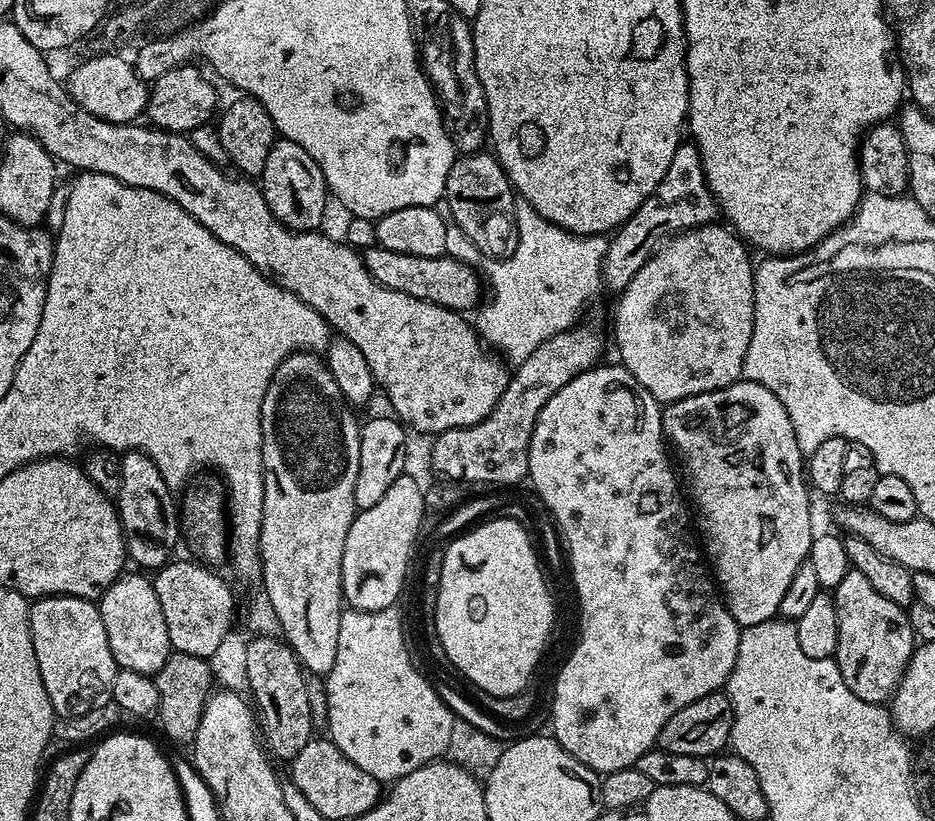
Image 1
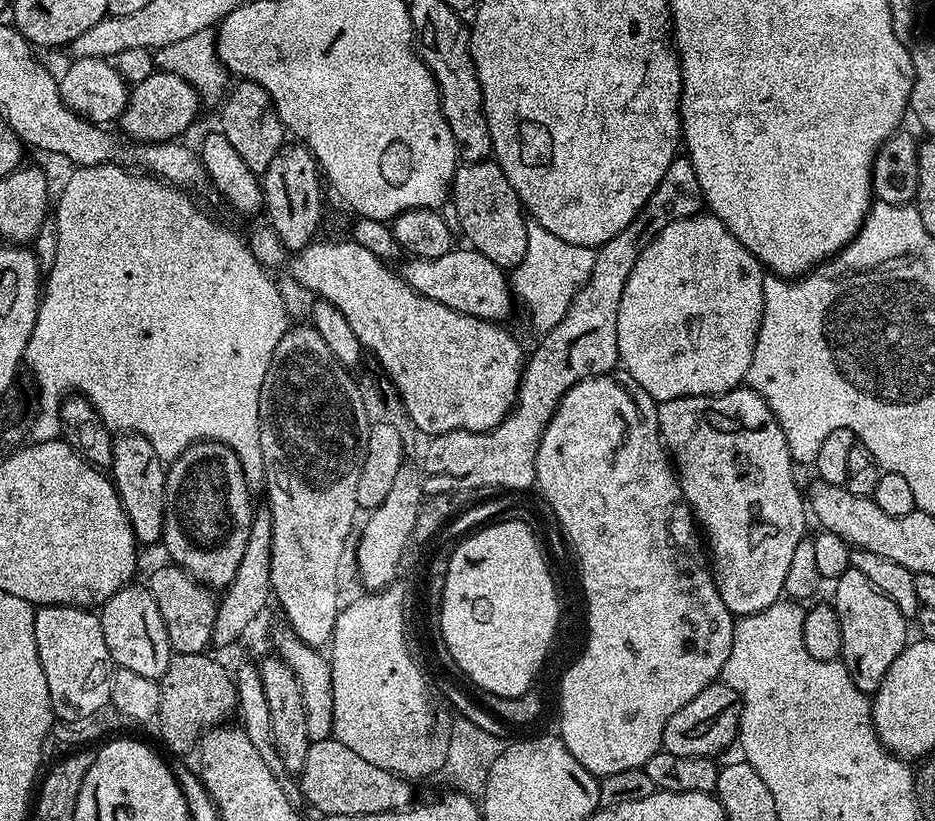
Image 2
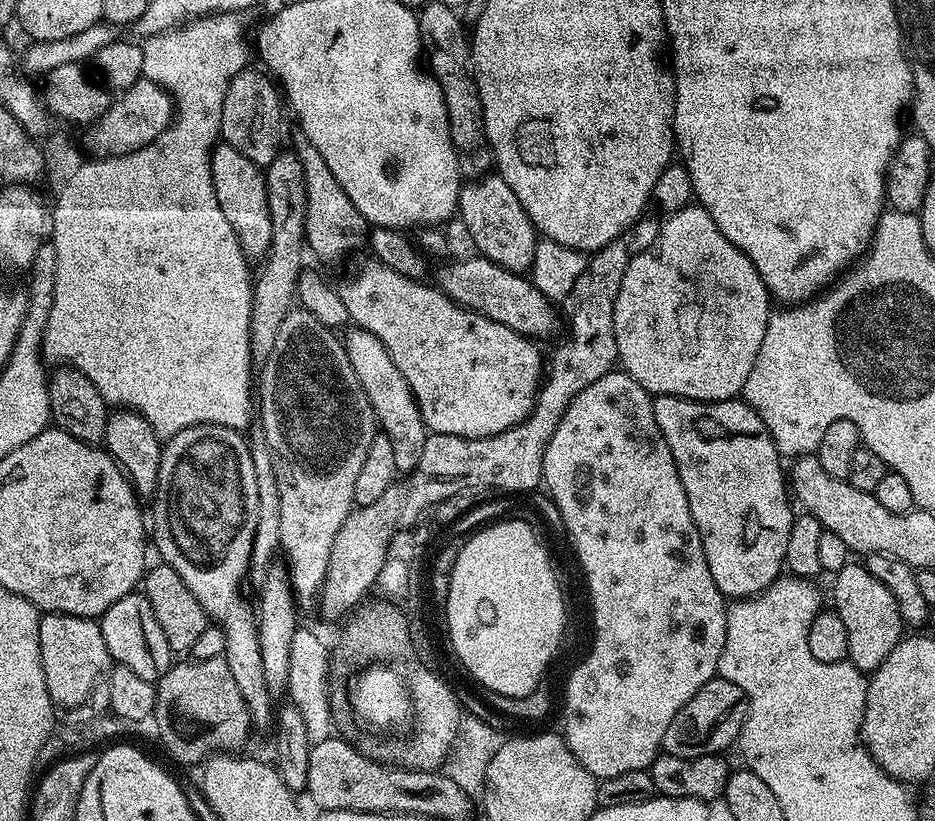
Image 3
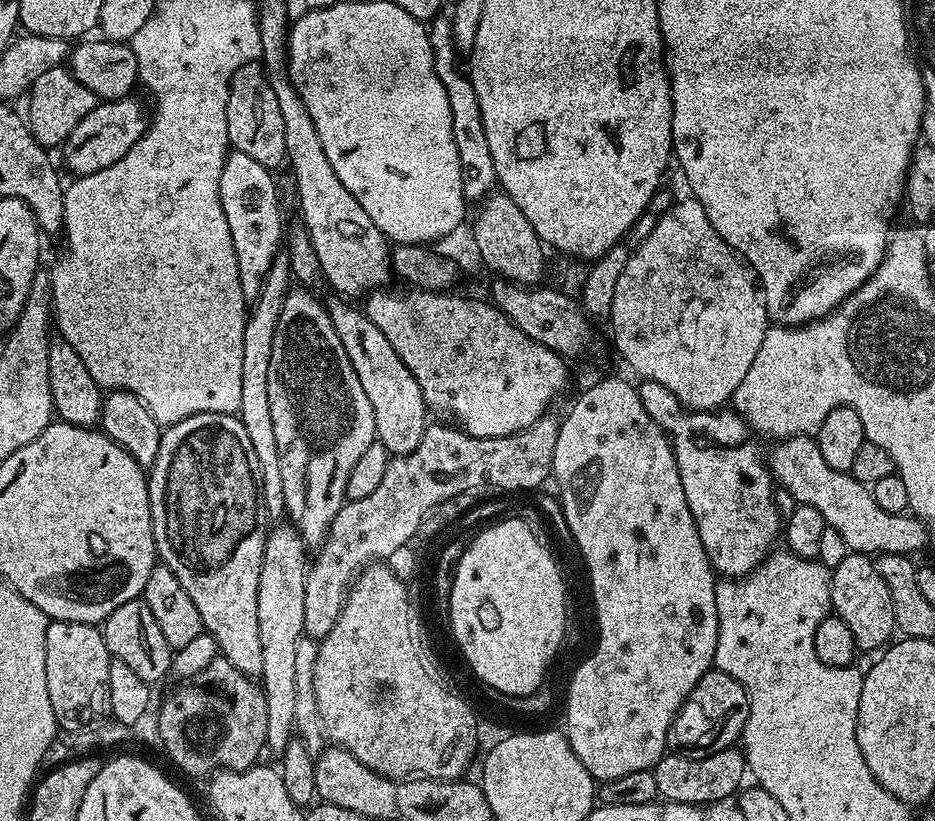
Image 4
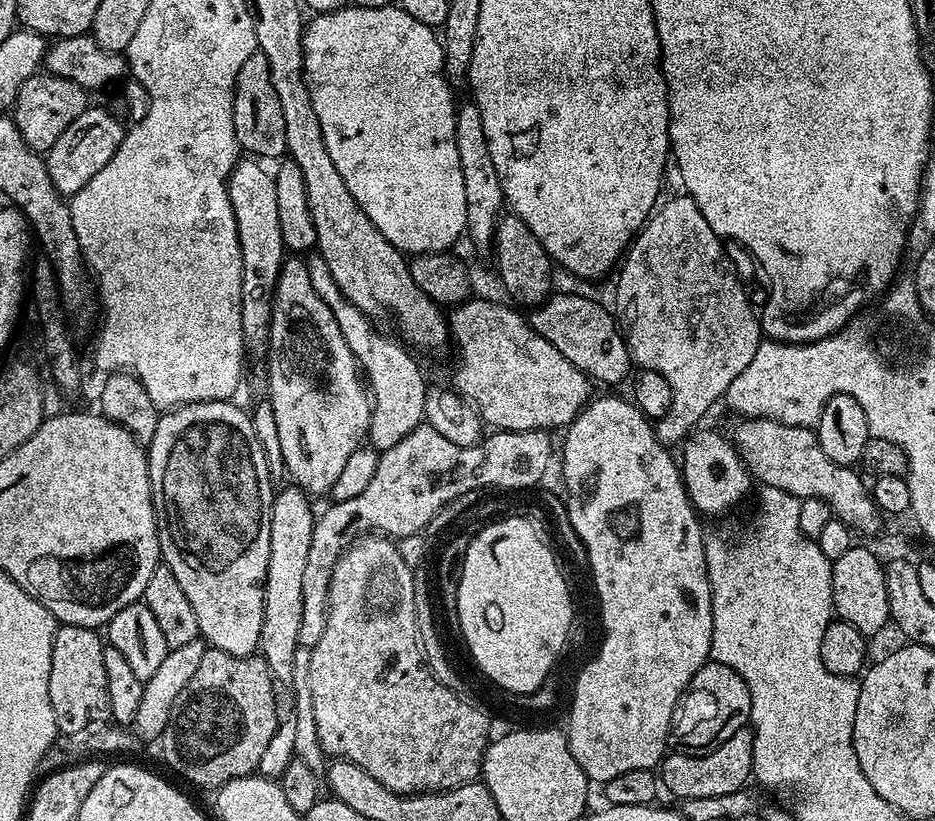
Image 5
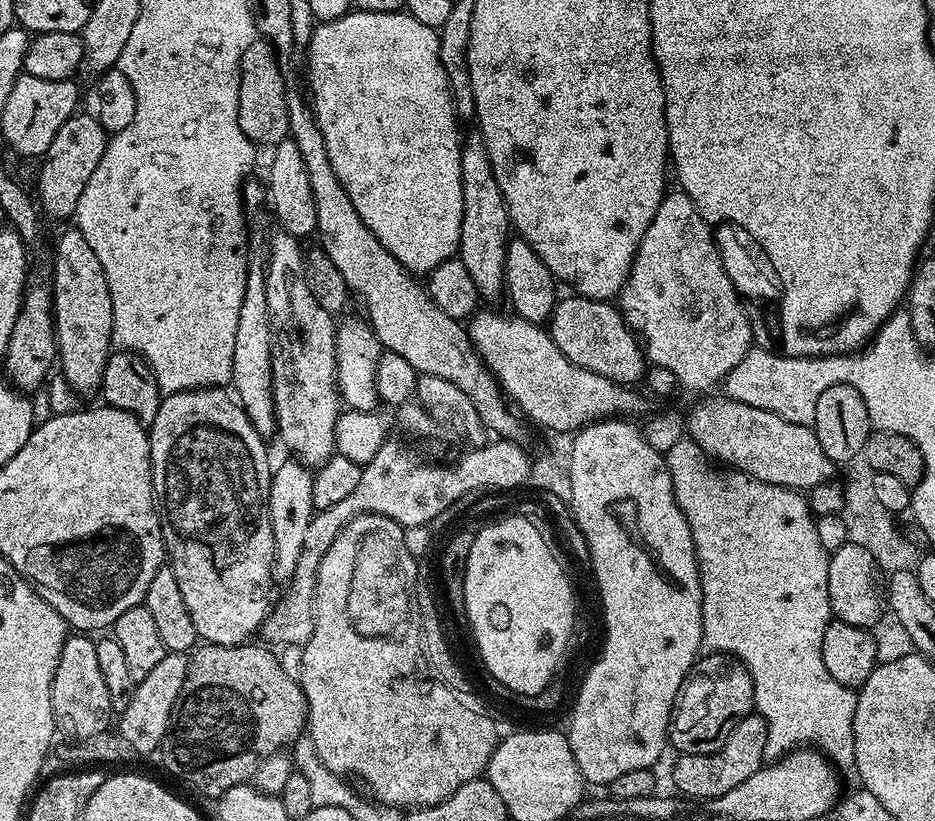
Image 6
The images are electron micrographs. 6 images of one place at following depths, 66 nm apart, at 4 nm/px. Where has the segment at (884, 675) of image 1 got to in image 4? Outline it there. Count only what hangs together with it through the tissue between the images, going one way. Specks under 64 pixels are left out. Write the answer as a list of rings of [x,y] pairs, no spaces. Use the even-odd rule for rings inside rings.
[[[849,551],[848,556],[842,558],[836,568],[831,569],[831,574],[832,612],[840,616],[846,626],[850,626],[850,634],[854,634],[857,649],[861,653],[883,649],[893,639],[897,627],[894,602],[890,602],[890,586],[886,586],[882,574],[878,574],[875,559],[863,552]]]

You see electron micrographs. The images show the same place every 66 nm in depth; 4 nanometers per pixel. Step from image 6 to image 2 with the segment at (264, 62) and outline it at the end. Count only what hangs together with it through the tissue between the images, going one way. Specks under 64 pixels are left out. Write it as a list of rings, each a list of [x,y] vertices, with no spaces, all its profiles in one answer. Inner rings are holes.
[[[241,79],[239,83],[240,85],[233,92],[231,89],[223,97],[224,109],[220,112],[218,128],[226,134],[230,146],[238,150],[242,162],[246,162],[246,166],[250,166],[252,172],[262,174],[266,166],[270,166],[274,154],[278,154],[278,150],[286,143],[286,129],[274,110],[274,102],[270,94],[266,94],[266,90],[258,86],[258,82]]]

